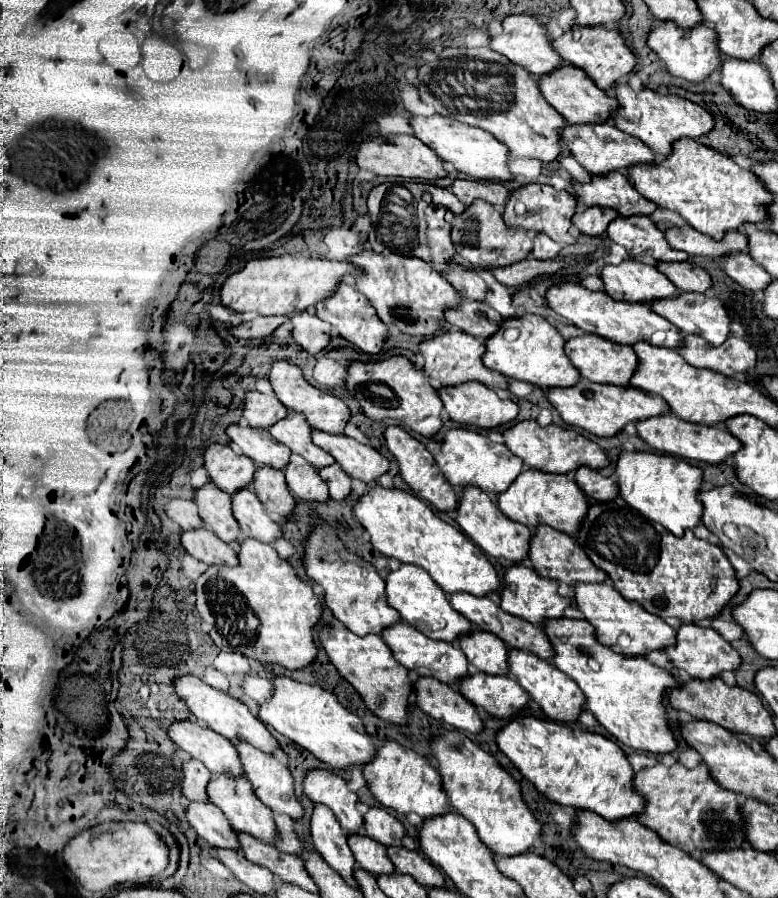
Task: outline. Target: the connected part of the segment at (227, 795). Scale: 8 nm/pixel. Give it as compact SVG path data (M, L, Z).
M216 773L212 775L212 779L208 781L208 787L206 787L206 793L210 797L210 803L214 803L216 807L222 809L222 813L226 815L228 823L232 825L232 829L236 831L244 831L244 833L250 833L254 835L256 839L262 839L266 843L272 843L276 839L276 825L274 825L274 817L272 817L272 811L254 797L254 791L252 791L252 785L246 777L230 777L230 775L222 775L222 773Z

